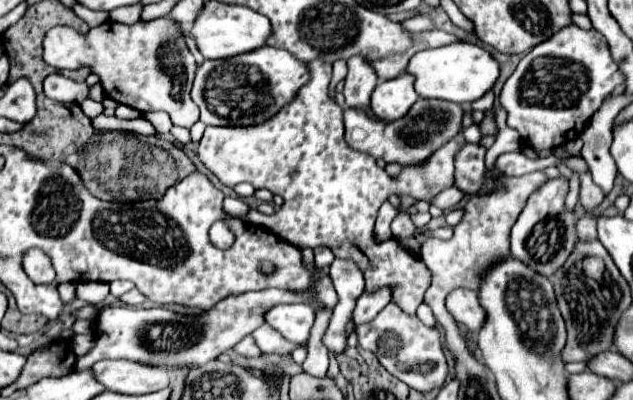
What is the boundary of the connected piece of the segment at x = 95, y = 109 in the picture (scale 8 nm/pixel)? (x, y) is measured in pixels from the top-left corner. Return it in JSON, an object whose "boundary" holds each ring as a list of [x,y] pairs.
{"boundary":[[[85,99],[85,101],[81,103],[81,109],[83,109],[83,113],[85,113],[89,119],[95,119],[97,115],[101,115],[101,111],[103,111],[103,105],[101,105],[101,103],[97,103],[97,101]]]}

